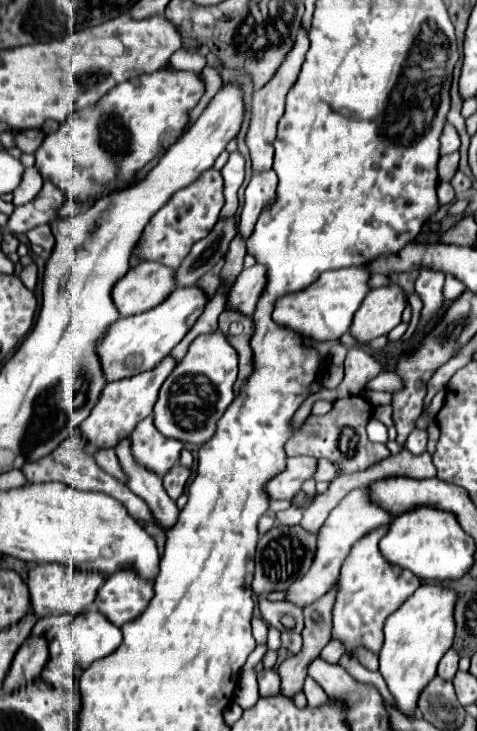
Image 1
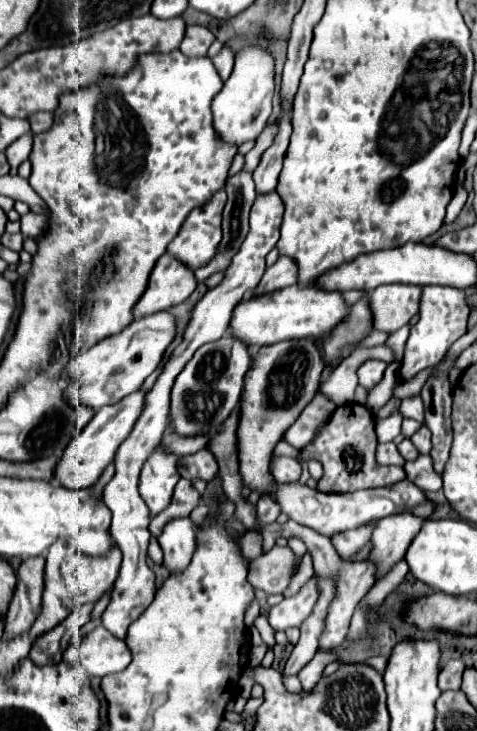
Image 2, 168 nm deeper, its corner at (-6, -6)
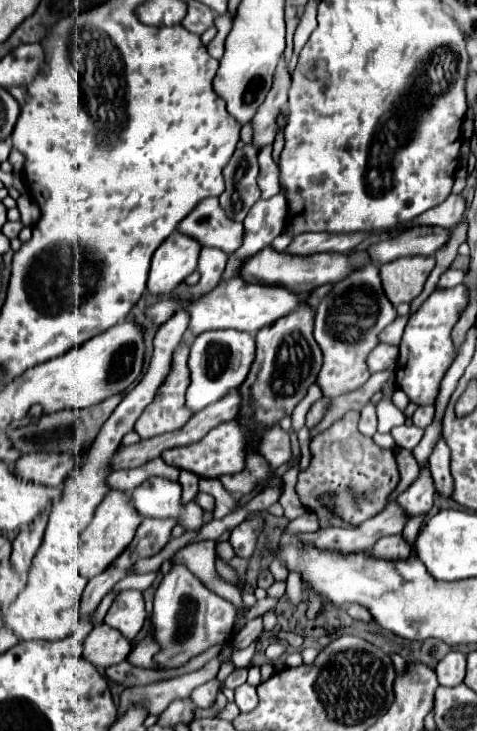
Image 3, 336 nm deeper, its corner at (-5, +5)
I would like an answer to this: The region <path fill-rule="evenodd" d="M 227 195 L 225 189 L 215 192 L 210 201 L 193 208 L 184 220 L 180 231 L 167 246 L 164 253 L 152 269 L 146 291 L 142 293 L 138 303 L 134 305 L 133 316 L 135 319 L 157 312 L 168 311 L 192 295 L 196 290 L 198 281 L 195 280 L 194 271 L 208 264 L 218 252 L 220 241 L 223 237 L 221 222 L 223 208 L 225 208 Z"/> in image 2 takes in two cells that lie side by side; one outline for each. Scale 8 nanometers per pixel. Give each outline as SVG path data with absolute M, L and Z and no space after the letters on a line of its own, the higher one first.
M225 189L215 192L210 201L202 204L197 208L193 208L188 217L184 220L180 231L176 234L172 242L167 246L167 254L172 254L193 269L193 271L201 268L201 266L208 264L215 254L218 252L220 241L223 237L221 229L221 222L223 219L223 208L225 208L227 195Z
M164 253L152 269L146 291L134 305L135 319L168 311L192 295L198 281L193 269L172 254Z

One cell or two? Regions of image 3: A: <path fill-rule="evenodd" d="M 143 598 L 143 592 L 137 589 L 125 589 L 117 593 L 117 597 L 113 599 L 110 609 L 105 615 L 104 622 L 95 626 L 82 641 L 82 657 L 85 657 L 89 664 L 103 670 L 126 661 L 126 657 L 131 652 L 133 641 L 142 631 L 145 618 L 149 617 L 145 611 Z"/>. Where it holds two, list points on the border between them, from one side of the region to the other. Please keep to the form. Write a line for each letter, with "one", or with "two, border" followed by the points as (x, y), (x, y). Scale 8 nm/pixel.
A: two, border (104, 623), (120, 630), (132, 641)

